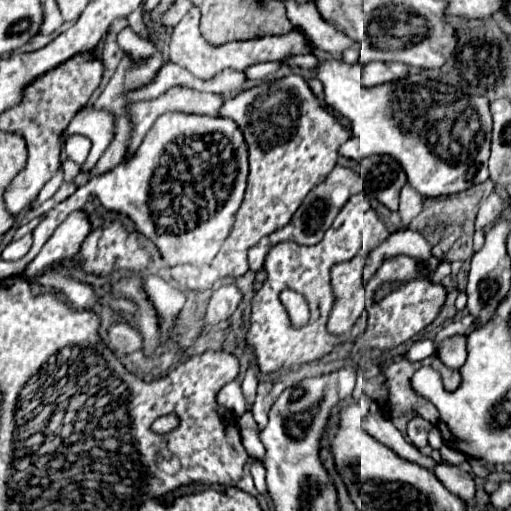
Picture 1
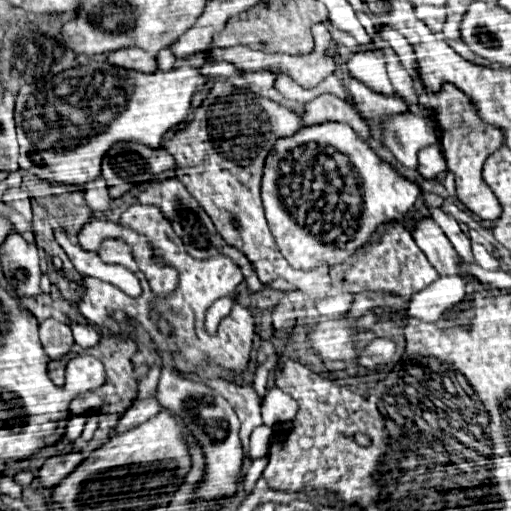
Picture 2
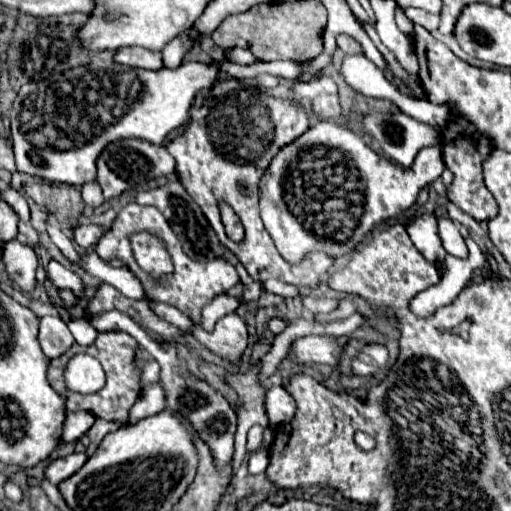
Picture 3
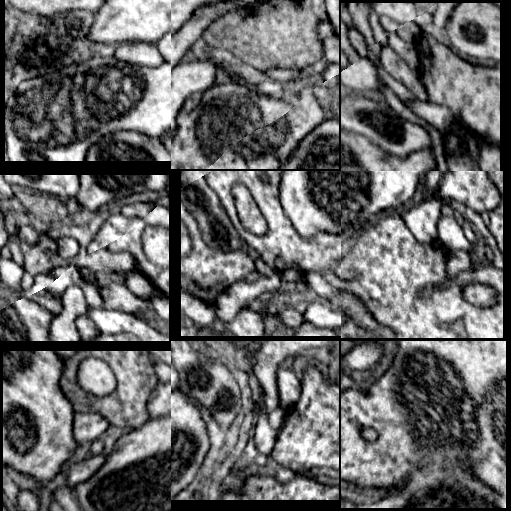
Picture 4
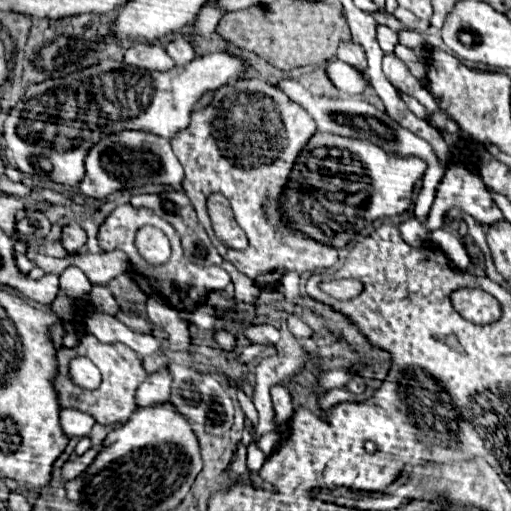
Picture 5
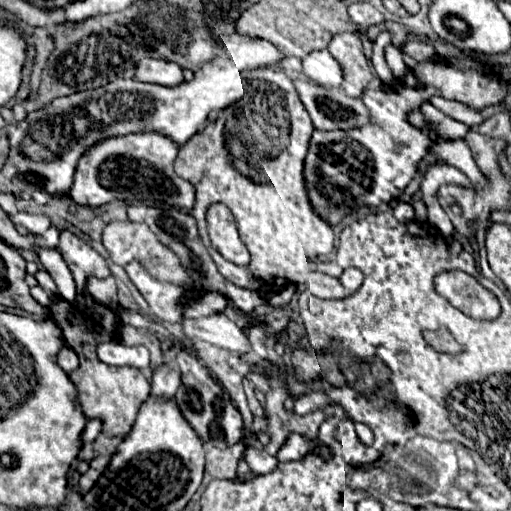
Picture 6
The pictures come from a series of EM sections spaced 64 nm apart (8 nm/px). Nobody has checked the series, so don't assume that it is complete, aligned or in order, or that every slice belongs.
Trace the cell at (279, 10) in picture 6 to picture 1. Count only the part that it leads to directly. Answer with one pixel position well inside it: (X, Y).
(231, 12)

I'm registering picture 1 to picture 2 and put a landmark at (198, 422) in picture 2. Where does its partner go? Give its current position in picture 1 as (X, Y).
(312, 411)

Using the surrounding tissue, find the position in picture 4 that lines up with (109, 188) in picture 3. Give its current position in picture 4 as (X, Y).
(97, 199)

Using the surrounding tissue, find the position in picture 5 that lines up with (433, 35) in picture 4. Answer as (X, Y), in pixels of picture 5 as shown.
(435, 40)

